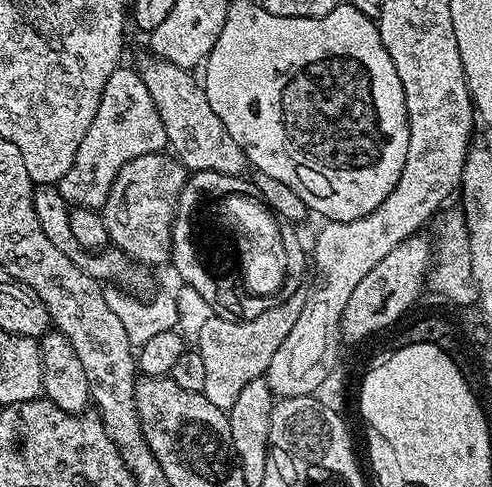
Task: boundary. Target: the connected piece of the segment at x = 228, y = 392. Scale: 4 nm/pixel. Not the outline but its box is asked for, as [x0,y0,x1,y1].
[195,294,304,412]

